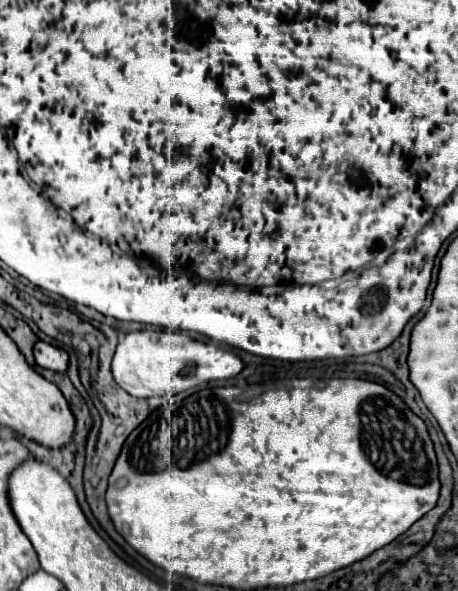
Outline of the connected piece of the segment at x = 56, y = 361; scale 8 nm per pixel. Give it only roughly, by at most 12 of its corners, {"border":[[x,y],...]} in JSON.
{"border":[[34,344],[36,364],[54,372],[68,366],[66,350],[46,344]]}

